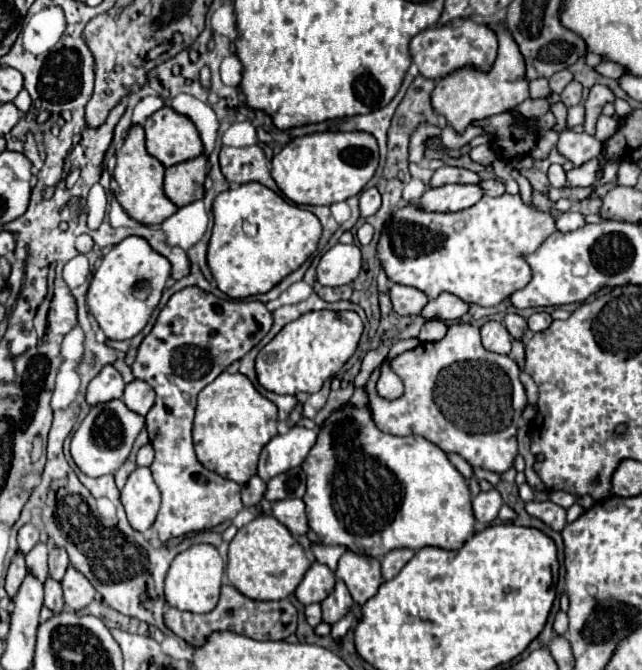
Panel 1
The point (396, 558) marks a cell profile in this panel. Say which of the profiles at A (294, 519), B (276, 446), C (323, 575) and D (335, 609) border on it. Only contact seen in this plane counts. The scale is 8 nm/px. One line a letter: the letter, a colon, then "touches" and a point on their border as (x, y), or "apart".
A: apart
B: apart
C: apart
D: apart

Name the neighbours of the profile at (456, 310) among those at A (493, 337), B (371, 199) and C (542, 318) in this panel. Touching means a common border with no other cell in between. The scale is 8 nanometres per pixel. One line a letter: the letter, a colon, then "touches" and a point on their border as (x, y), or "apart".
A: apart
B: apart
C: apart

